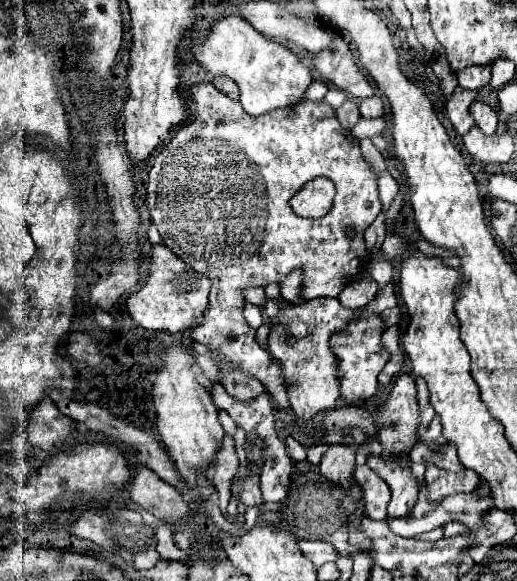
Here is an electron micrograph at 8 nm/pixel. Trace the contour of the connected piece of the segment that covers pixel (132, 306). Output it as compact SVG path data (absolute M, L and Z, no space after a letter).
M155 246L149 260L149 276L147 284L141 286L139 292L131 294L127 300L127 312L131 318L149 332L169 332L177 334L195 326L197 318L207 310L211 280L201 276L193 268L177 258L167 246Z

